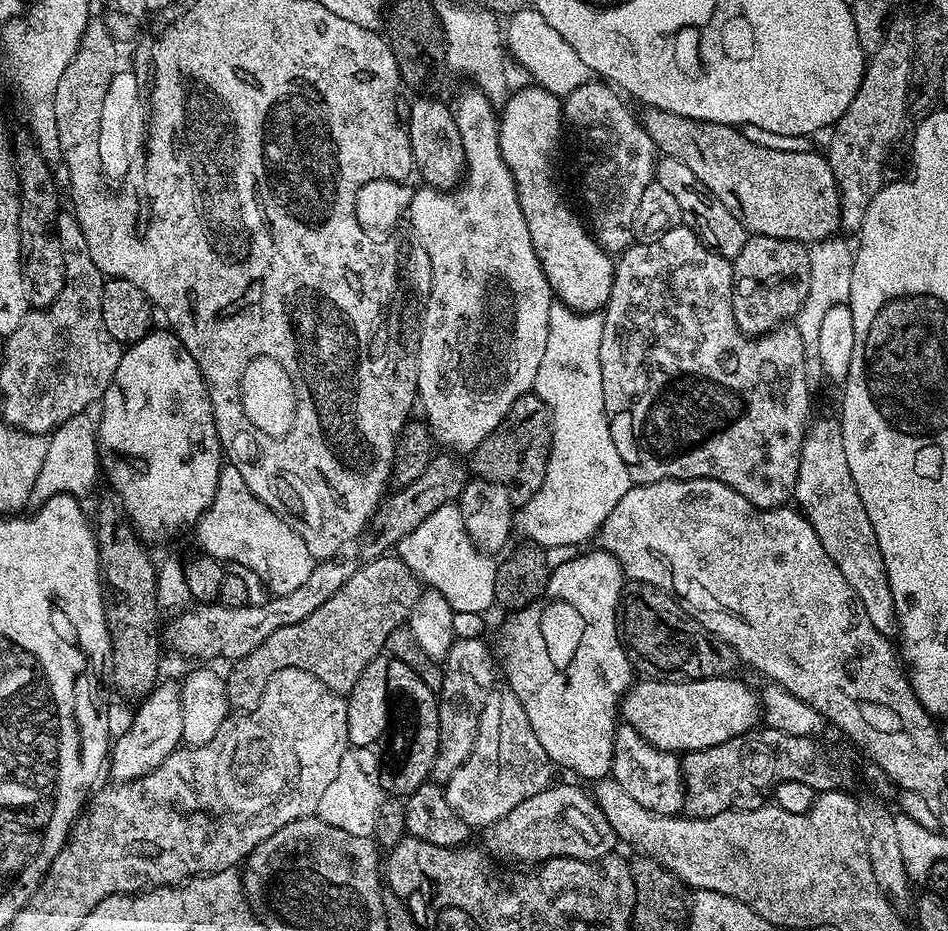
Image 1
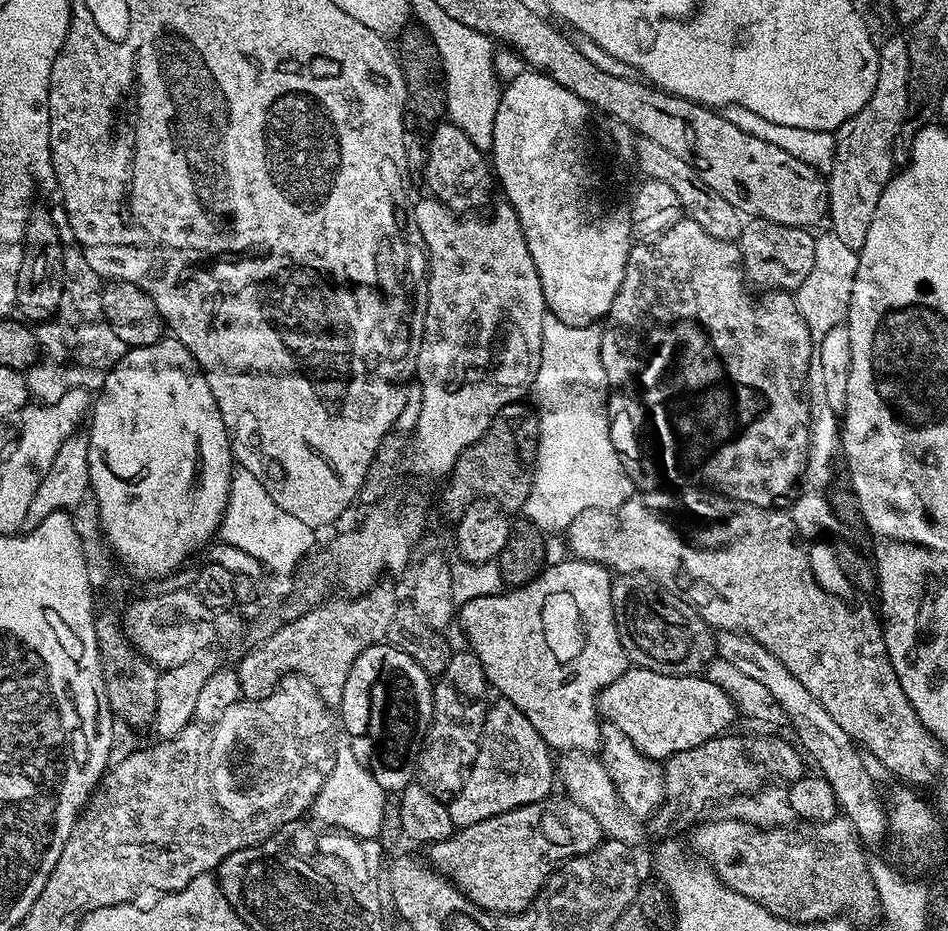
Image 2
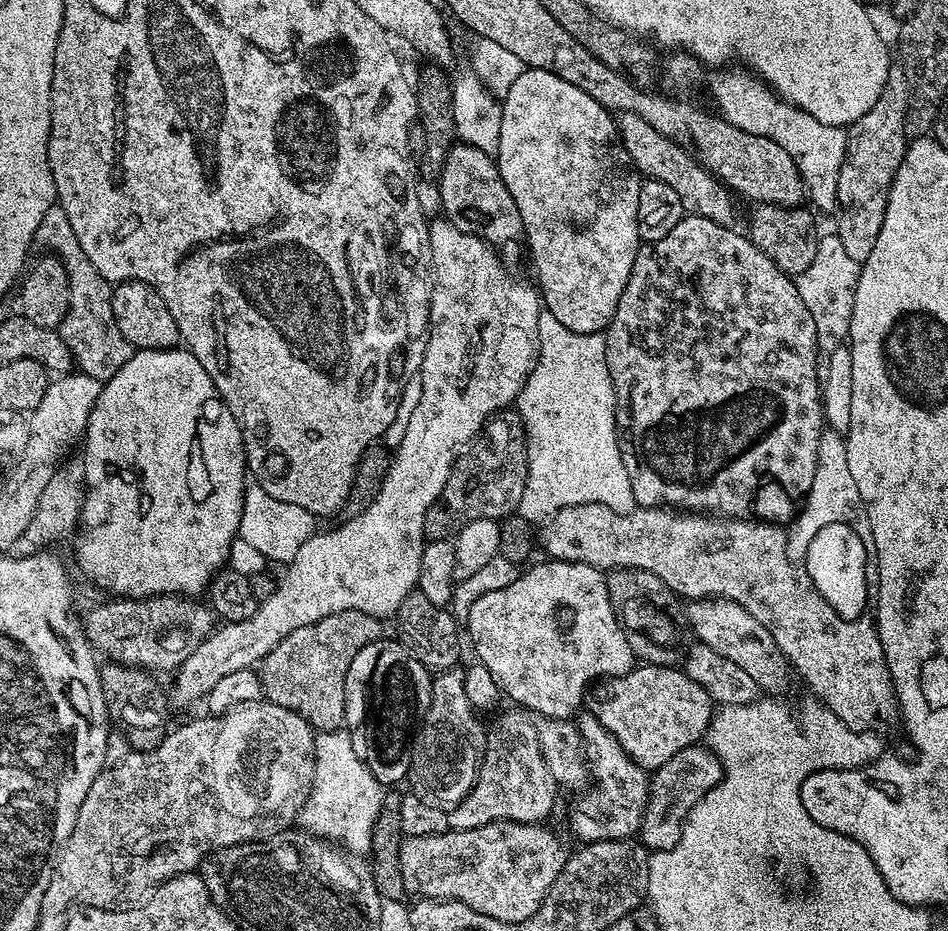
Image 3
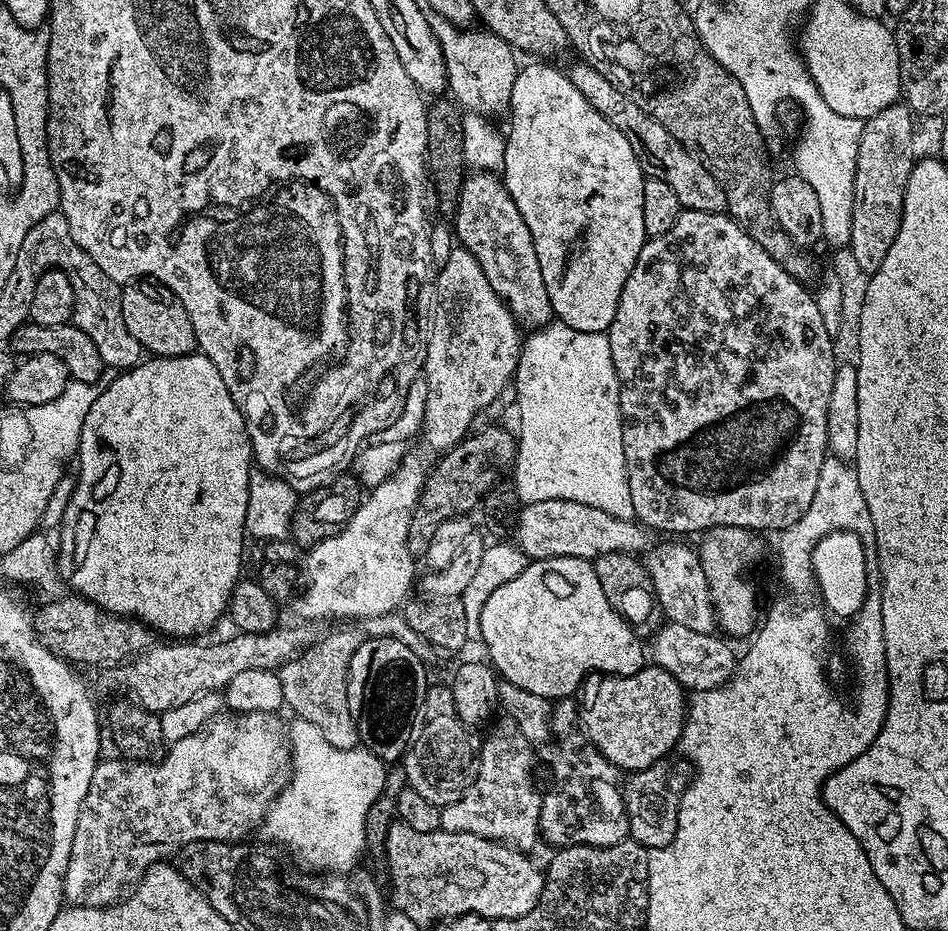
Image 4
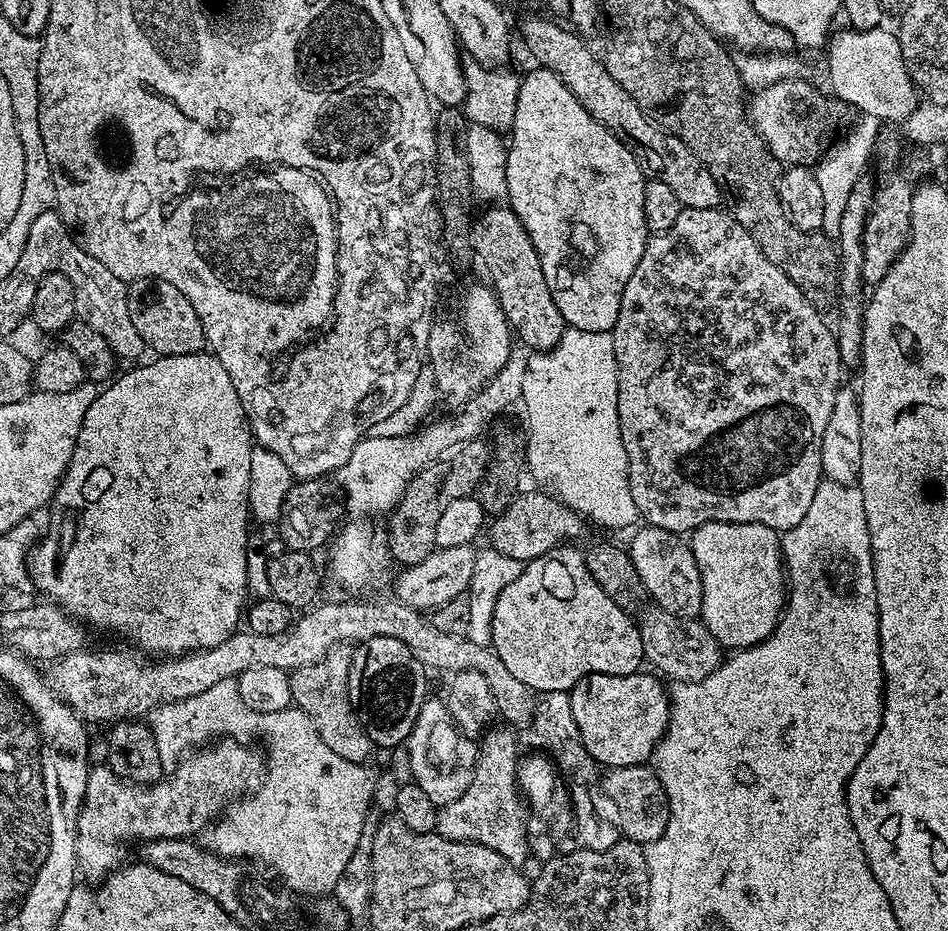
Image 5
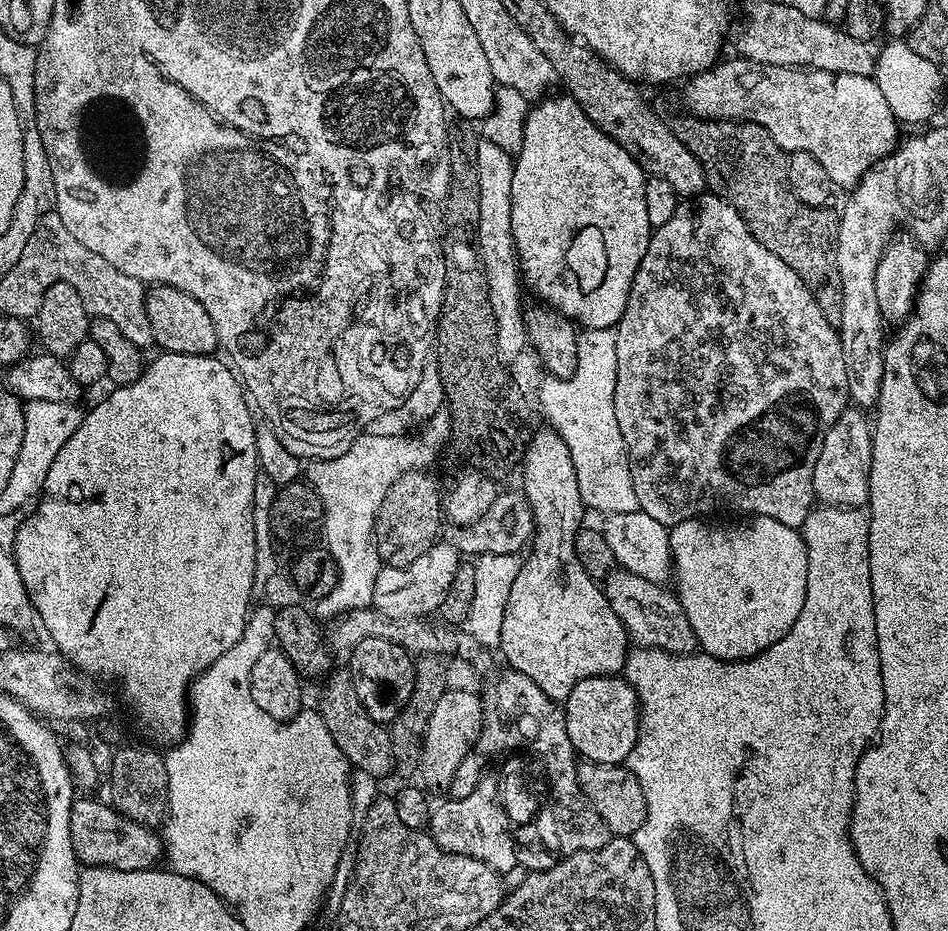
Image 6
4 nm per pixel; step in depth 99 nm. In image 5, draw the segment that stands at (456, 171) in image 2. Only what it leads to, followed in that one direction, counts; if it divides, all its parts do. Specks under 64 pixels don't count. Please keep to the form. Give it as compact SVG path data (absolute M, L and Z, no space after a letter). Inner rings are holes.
M488 206L483 210L485 212L481 216L479 213L472 225L472 247L492 279L490 287L508 319L508 327L525 349L533 353L549 352L558 346L566 327L566 318L554 302L550 286L546 286L546 274L542 274L538 250L534 250L530 234L526 234L511 207Z

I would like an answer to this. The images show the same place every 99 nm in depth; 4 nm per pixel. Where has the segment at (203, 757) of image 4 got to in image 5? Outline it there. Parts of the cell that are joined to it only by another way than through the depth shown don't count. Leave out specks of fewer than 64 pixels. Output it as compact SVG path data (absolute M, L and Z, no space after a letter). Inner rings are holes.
M236 738L217 739L181 759L176 765L176 771L160 779L157 784L131 784L129 780L115 776L104 762L100 762L97 768L96 765L89 767L80 815L76 817L76 862L83 879L85 876L88 879L85 881L100 882L115 872L129 859L127 844L135 845L137 842L162 838L192 838L197 835L195 832L203 833L237 797L247 793L265 771L265 757L261 753L259 756L254 749L244 744L247 743Z

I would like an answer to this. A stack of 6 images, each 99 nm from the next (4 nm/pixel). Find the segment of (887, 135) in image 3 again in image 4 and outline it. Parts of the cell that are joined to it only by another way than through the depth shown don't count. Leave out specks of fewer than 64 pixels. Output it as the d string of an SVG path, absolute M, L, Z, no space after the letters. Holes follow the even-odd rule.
M897 102L864 121L862 138L858 142L858 164L854 174L852 229L848 243L853 262L864 271L864 274L874 273L878 270L878 266L882 266L882 258L886 258L886 250L890 250L900 229L906 182L910 182L912 167L916 165L918 159L917 153L912 153L912 120L914 121L914 113L907 103Z

